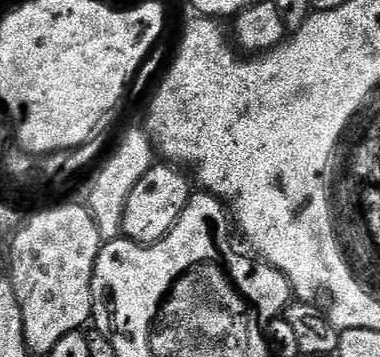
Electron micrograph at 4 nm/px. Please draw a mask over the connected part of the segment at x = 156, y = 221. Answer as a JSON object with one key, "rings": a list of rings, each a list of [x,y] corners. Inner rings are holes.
{"rings":[[[156,163],[142,175],[142,179],[138,179],[134,191],[130,191],[130,199],[126,199],[126,211],[122,211],[122,234],[127,240],[139,245],[153,245],[171,231],[194,192],[193,182],[190,177],[188,182],[187,175],[189,177],[175,164]]]}

